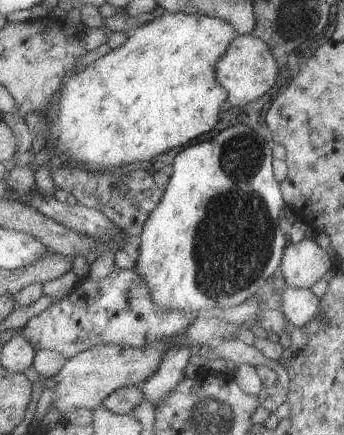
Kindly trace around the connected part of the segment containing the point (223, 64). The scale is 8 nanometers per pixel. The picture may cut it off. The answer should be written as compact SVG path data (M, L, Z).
M252 33L236 35L230 47L216 64L216 77L226 89L229 106L241 106L260 98L274 84L278 72L276 59L268 45Z

